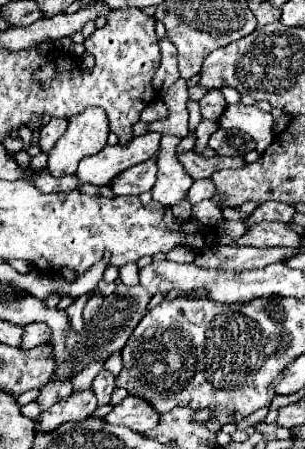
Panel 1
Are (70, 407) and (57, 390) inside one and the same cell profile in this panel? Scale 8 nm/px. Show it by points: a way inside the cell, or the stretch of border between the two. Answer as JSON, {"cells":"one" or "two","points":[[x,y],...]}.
{"cells":"two","points":[[42,411],[47,411],[55,402],[68,398],[73,392]]}

